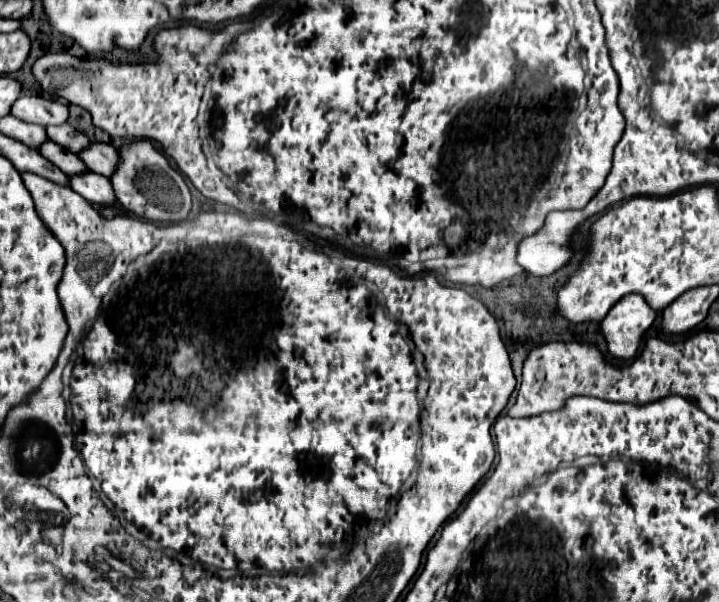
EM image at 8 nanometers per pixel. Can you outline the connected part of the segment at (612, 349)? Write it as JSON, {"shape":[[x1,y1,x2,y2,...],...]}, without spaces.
{"shape":[[639,294,621,298,621,302,617,302,601,322,601,334,607,342,609,354,617,360,631,360,655,316,657,314,645,306,645,300]]}

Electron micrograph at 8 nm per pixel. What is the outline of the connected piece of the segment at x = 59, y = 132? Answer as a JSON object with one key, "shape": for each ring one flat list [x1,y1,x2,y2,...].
{"shape":[[69,124,47,126,45,132,47,132,47,138,49,138,49,140,57,142,59,146,63,146,63,148,67,148,67,150,71,150,71,152,79,152,81,148,85,148,85,146,89,144,87,136,81,134,79,130,75,130,73,126,69,126]]}

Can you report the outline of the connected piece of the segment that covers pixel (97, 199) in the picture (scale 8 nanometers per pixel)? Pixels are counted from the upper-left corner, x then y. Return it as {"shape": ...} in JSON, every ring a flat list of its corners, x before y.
{"shape":[[87,170,85,174,69,176,69,184,77,194,81,194,91,204,113,204,115,202,115,194,113,194,109,178,101,174,93,174,91,170]]}

